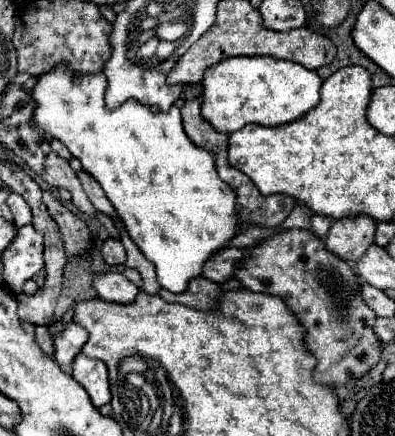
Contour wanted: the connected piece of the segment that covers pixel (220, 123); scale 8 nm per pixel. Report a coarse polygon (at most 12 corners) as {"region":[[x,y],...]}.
{"region":[[271,57],[205,71],[219,133],[285,125],[319,103],[315,71]]}

